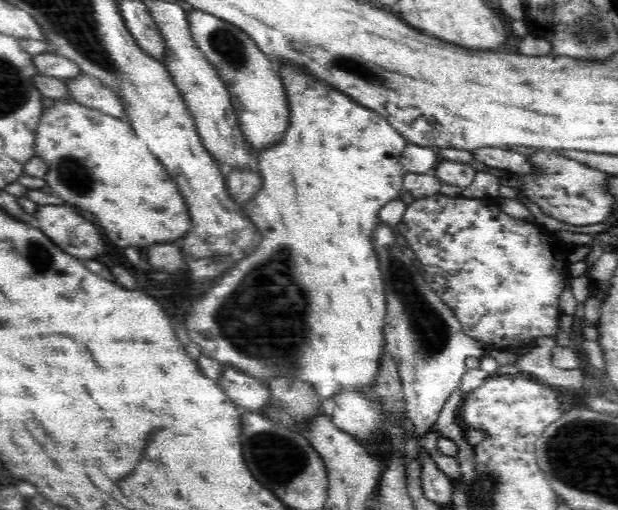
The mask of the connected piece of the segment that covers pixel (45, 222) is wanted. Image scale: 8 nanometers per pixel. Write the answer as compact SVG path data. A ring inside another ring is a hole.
M41 205L34 212L39 228L65 254L79 261L97 261L105 252L103 236L93 222L85 220L72 205Z

